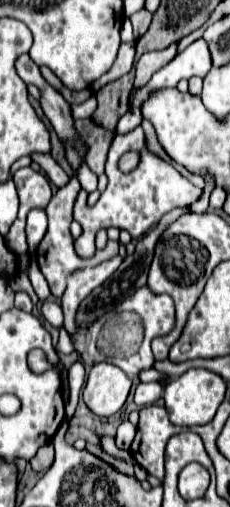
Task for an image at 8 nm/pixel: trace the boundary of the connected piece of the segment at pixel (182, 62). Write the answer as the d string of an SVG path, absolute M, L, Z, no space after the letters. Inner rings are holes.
M196 40L186 50L176 54L164 68L160 68L144 88L138 88L132 92L132 98L130 98L132 106L140 108L150 90L176 88L176 84L182 78L186 80L190 80L192 76L204 78L210 68L212 68L212 60L210 60L208 44L204 40Z

